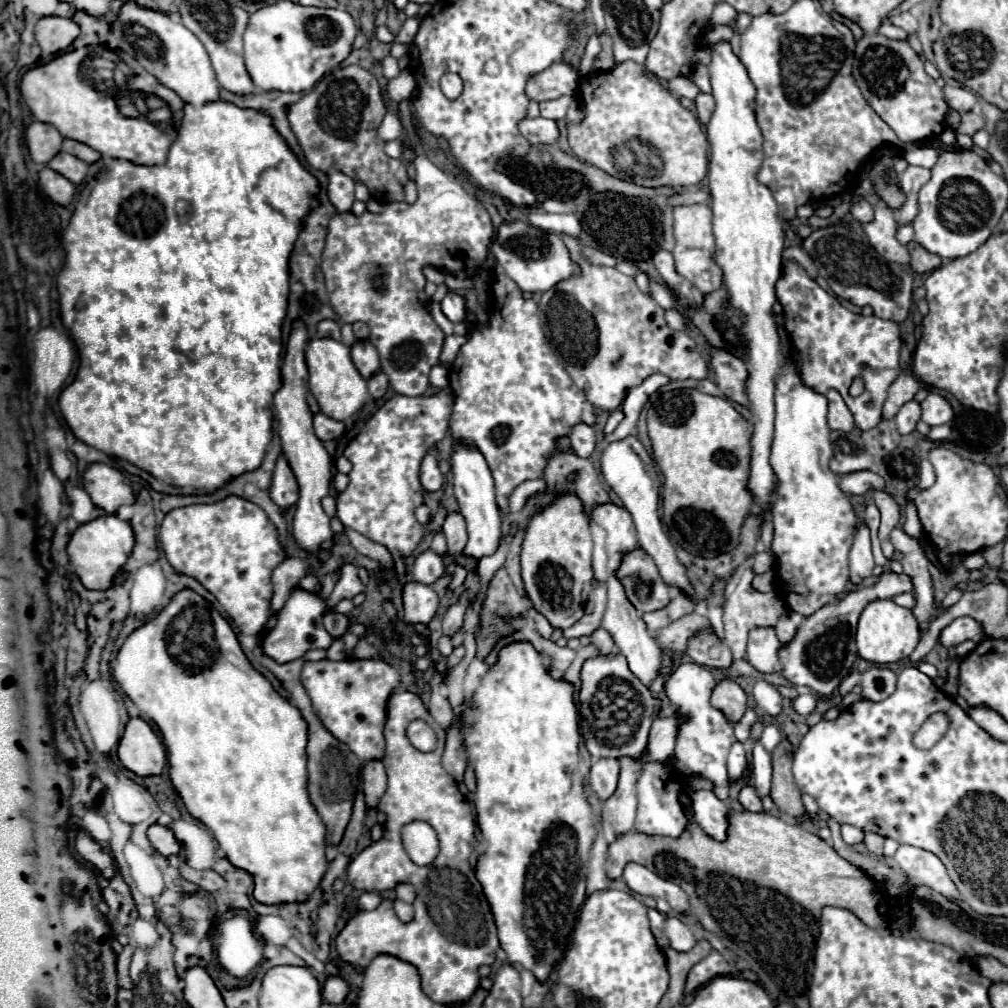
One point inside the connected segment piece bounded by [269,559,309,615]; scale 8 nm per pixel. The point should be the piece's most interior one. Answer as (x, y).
(290, 571)

